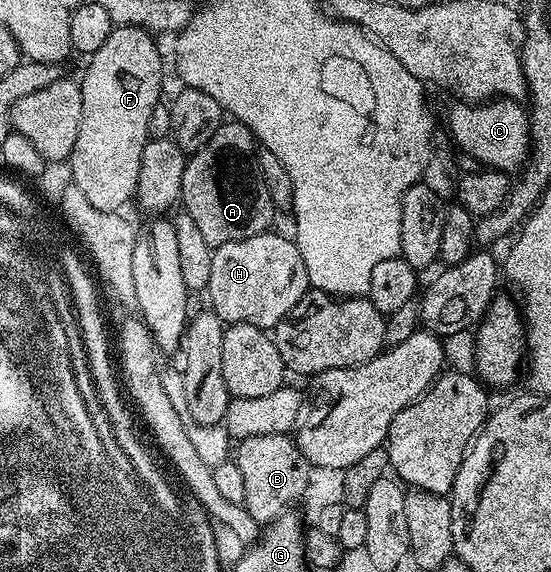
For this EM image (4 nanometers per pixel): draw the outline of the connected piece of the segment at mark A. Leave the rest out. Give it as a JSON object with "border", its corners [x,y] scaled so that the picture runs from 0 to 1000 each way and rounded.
{"border":[[[419,208],[407,213],[385,234],[385,241],[368,255],[363,264],[350,267],[339,278],[334,311],[330,313],[330,339],[327,344],[328,362],[356,388],[363,400],[363,409],[370,423],[381,427],[383,435],[397,434],[407,423],[428,423],[436,416],[457,416],[465,409],[485,404],[501,376],[501,365],[486,332],[479,325],[474,306],[461,308],[417,308],[423,301],[432,301],[439,294],[439,273],[446,273],[463,264],[465,247],[461,233],[450,219],[436,210]]]}

